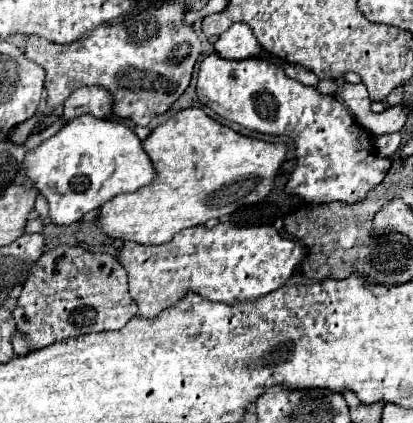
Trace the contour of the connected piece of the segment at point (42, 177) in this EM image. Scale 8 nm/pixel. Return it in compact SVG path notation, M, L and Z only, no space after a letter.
M90 114L70 120L66 126L62 126L62 130L56 136L48 138L38 148L30 150L24 158L24 168L32 184L38 188L38 192L46 196L50 204L50 218L54 224L74 224L86 212L104 206L114 196L136 192L152 184L152 180L156 180L156 170L152 166L152 160L144 152L142 140L134 134L134 130L120 120L94 118Z

